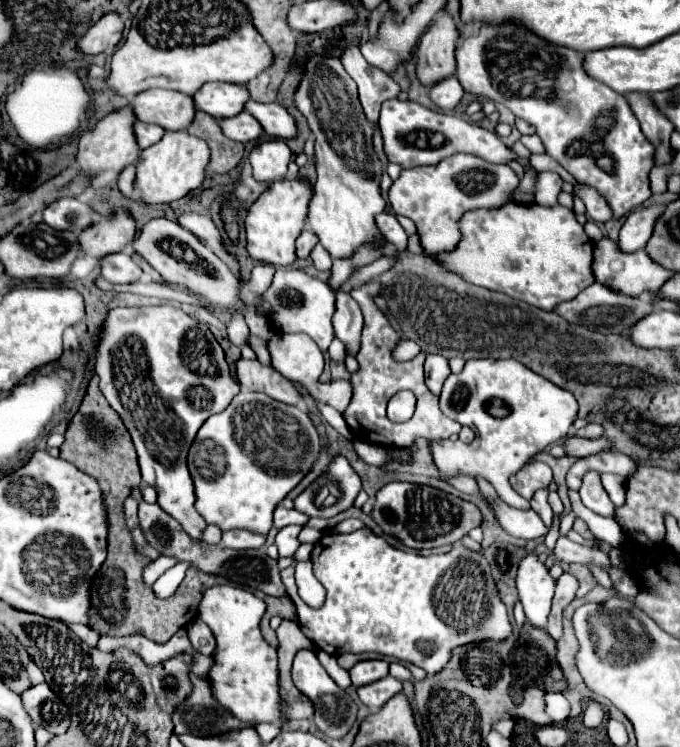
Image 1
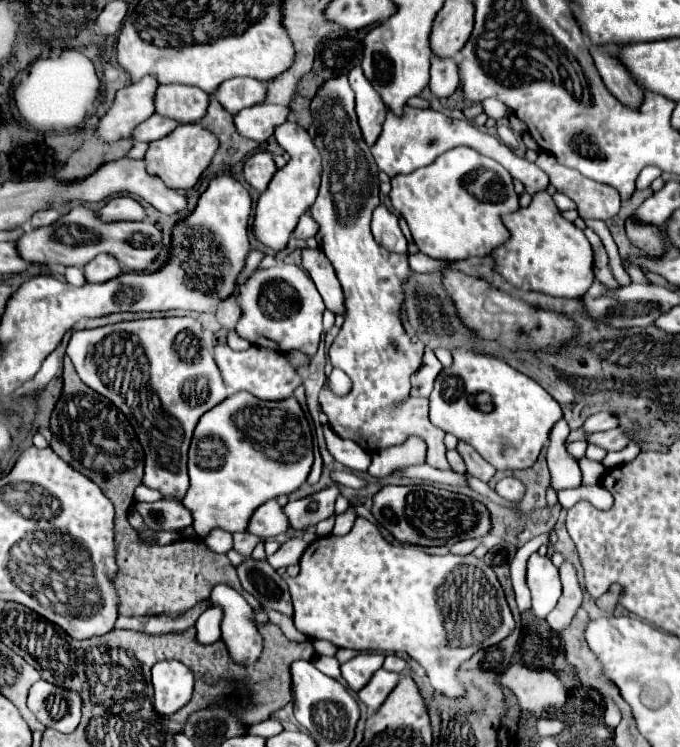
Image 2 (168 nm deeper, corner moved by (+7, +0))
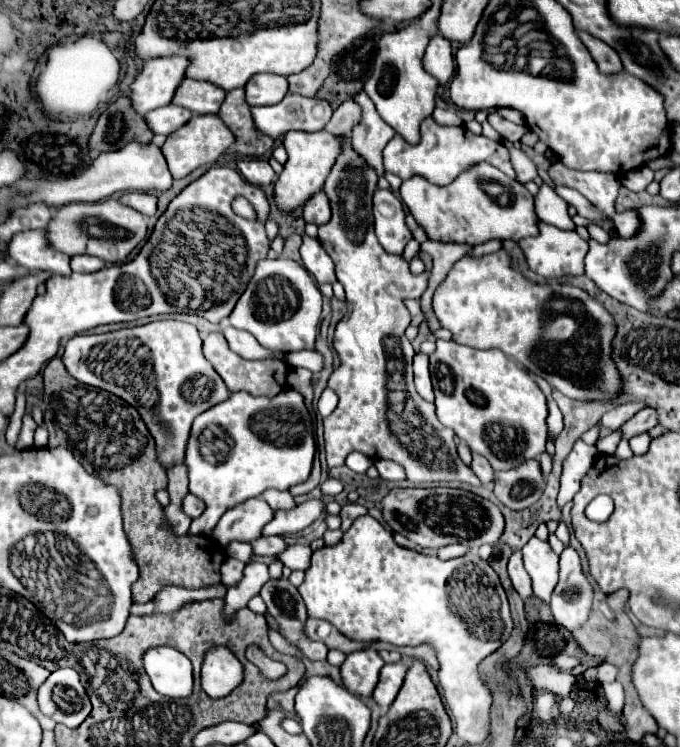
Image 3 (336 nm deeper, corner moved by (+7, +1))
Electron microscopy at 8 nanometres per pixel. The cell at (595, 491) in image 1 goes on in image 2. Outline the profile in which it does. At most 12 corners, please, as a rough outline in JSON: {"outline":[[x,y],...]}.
{"outline":[[581,459],[583,485],[597,485],[605,467]]}

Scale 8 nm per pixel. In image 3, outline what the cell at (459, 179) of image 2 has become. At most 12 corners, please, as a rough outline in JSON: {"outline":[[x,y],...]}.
{"outline":[[485,162],[399,196],[433,242],[537,234],[533,196]]}

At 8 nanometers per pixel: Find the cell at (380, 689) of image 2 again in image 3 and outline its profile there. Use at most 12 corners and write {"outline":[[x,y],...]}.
{"outline":[[405,662],[385,664],[373,690],[373,700],[387,710],[395,700]]}

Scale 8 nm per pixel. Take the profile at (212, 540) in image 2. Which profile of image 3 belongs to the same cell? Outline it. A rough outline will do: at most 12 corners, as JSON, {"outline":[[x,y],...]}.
{"outline":[[233,540],[227,554],[247,564],[253,552],[249,544]]}

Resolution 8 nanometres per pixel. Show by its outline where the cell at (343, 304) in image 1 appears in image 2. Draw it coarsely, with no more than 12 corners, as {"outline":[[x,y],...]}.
{"outline":[[303,249],[303,269],[325,307],[345,315],[345,299],[333,265],[321,249]]}

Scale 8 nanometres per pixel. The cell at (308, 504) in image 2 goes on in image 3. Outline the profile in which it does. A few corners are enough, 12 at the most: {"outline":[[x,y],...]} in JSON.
{"outline":[[323,498],[275,512],[263,534],[297,534],[323,512]]}

